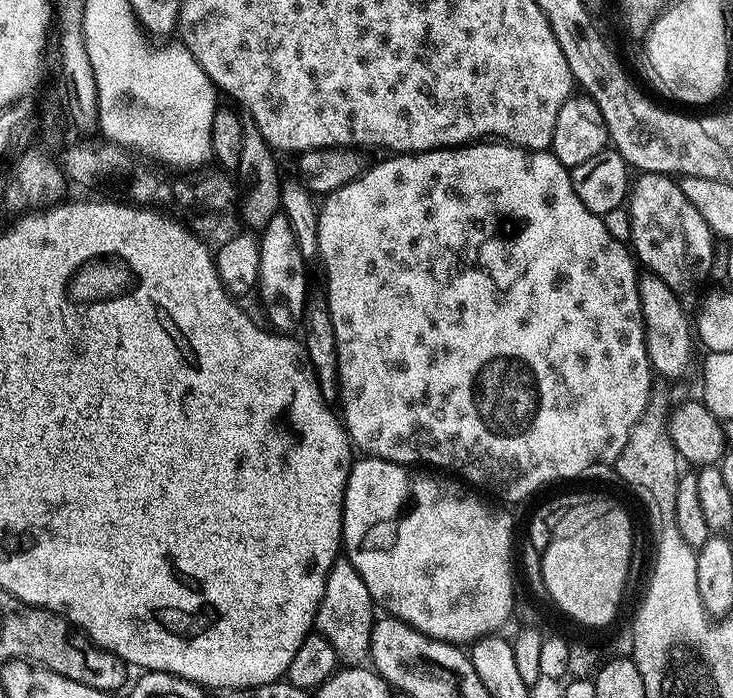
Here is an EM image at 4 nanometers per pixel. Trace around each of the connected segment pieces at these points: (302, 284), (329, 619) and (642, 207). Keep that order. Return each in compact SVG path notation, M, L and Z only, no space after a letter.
M283 214L270 218L270 222L259 233L260 274L258 293L264 303L264 312L268 315L267 323L277 333L292 334L300 323L305 323L304 299L308 296L308 276L304 273L306 261L299 250L298 238L295 237L294 226Z
M338 558L328 571L320 609L316 612L315 631L331 641L341 661L352 666L363 665L372 646L372 608L374 601L370 590L366 590L366 582L362 582L362 574L346 558Z
M657 172L641 173L637 181L633 181L629 191L629 199L626 207L631 215L631 236L630 241L633 253L639 263L647 271L659 277L670 286L672 292L685 294L694 289L698 282L704 281L714 262L715 235L709 230L708 223L702 218L702 214L694 206L690 205L686 196L682 194L679 183L669 175Z

